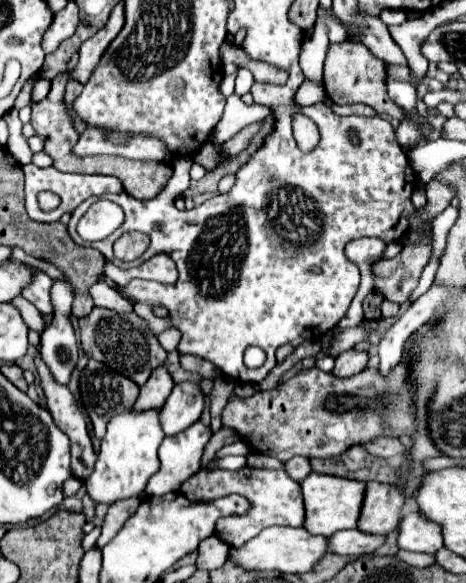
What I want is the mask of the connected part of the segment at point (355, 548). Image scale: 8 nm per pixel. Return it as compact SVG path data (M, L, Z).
M341 530L327 538L327 554L337 556L361 556L369 554L385 542L385 536L363 534L355 530Z

